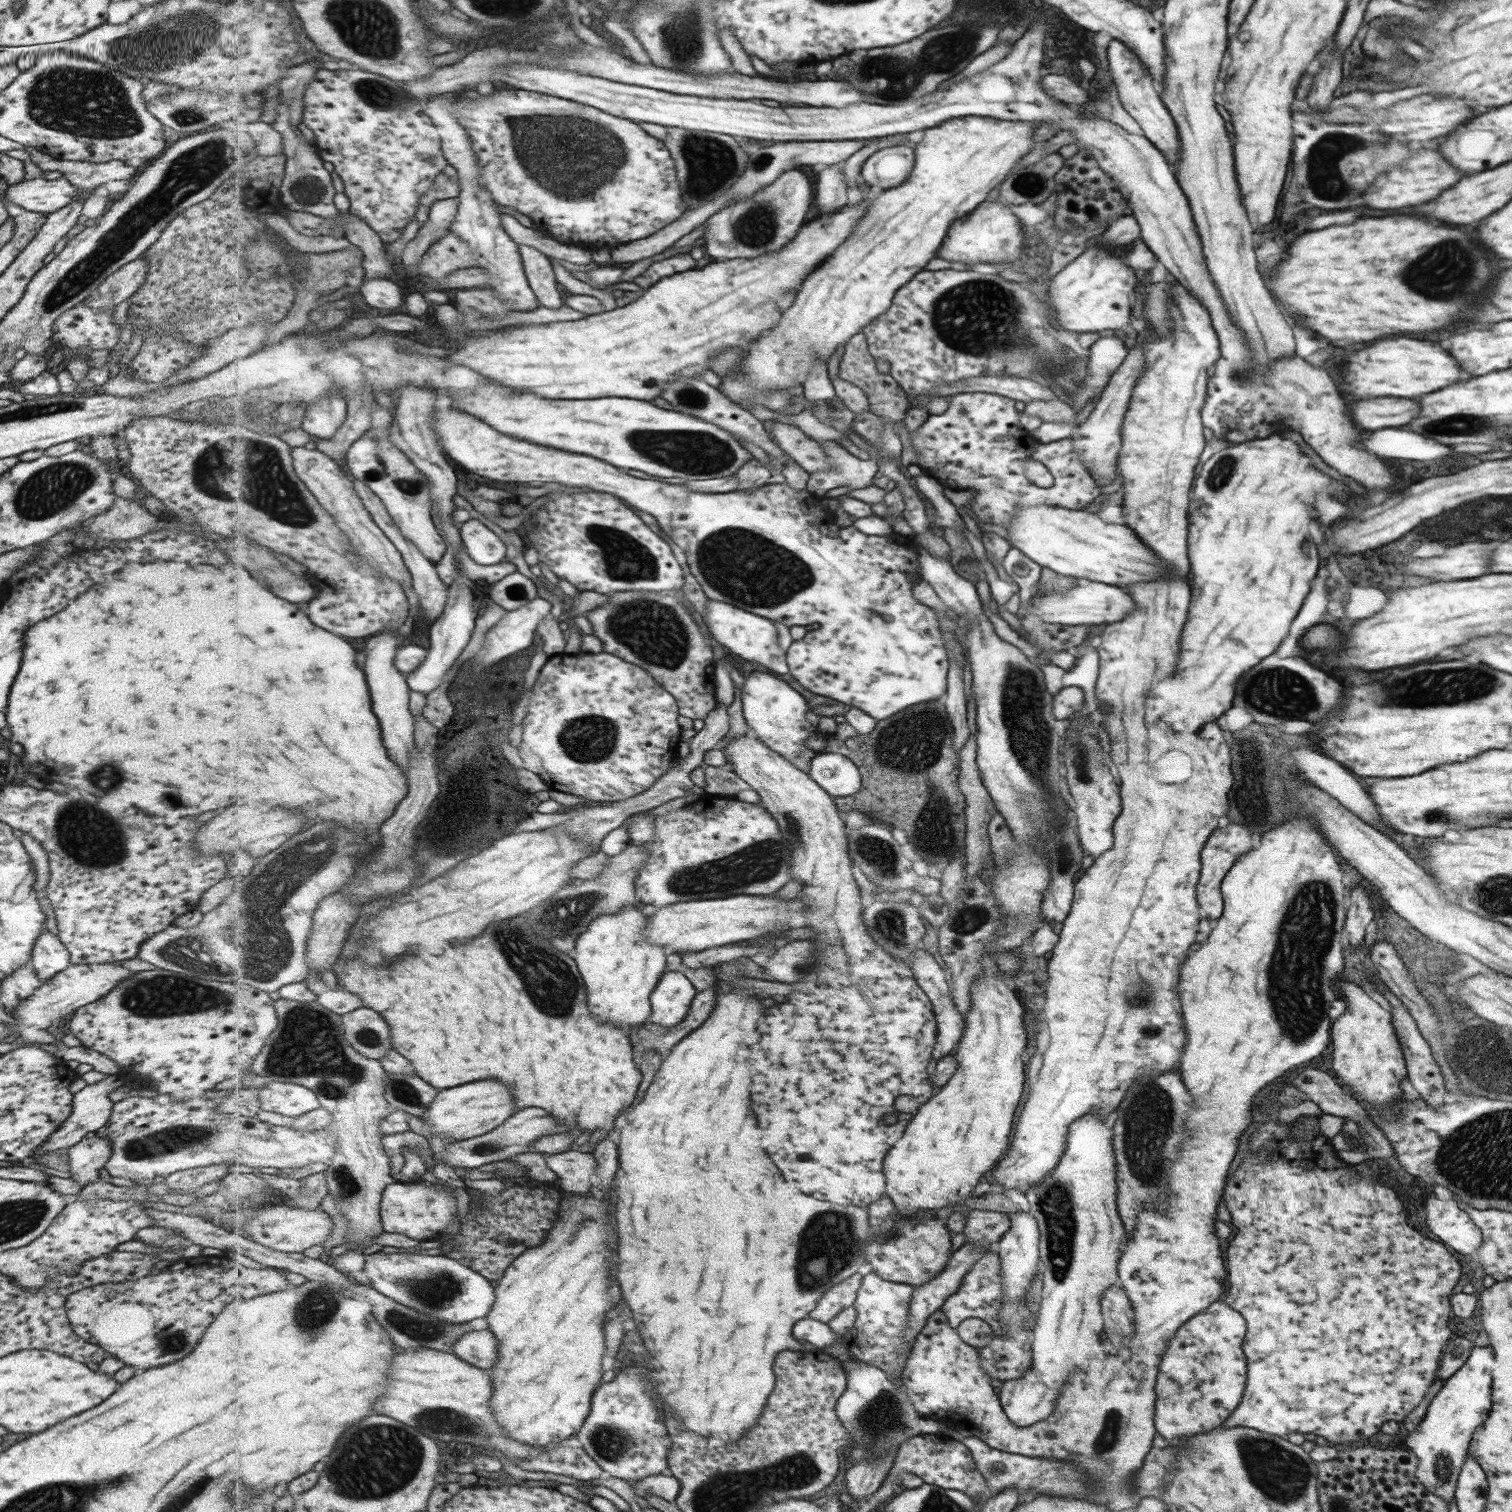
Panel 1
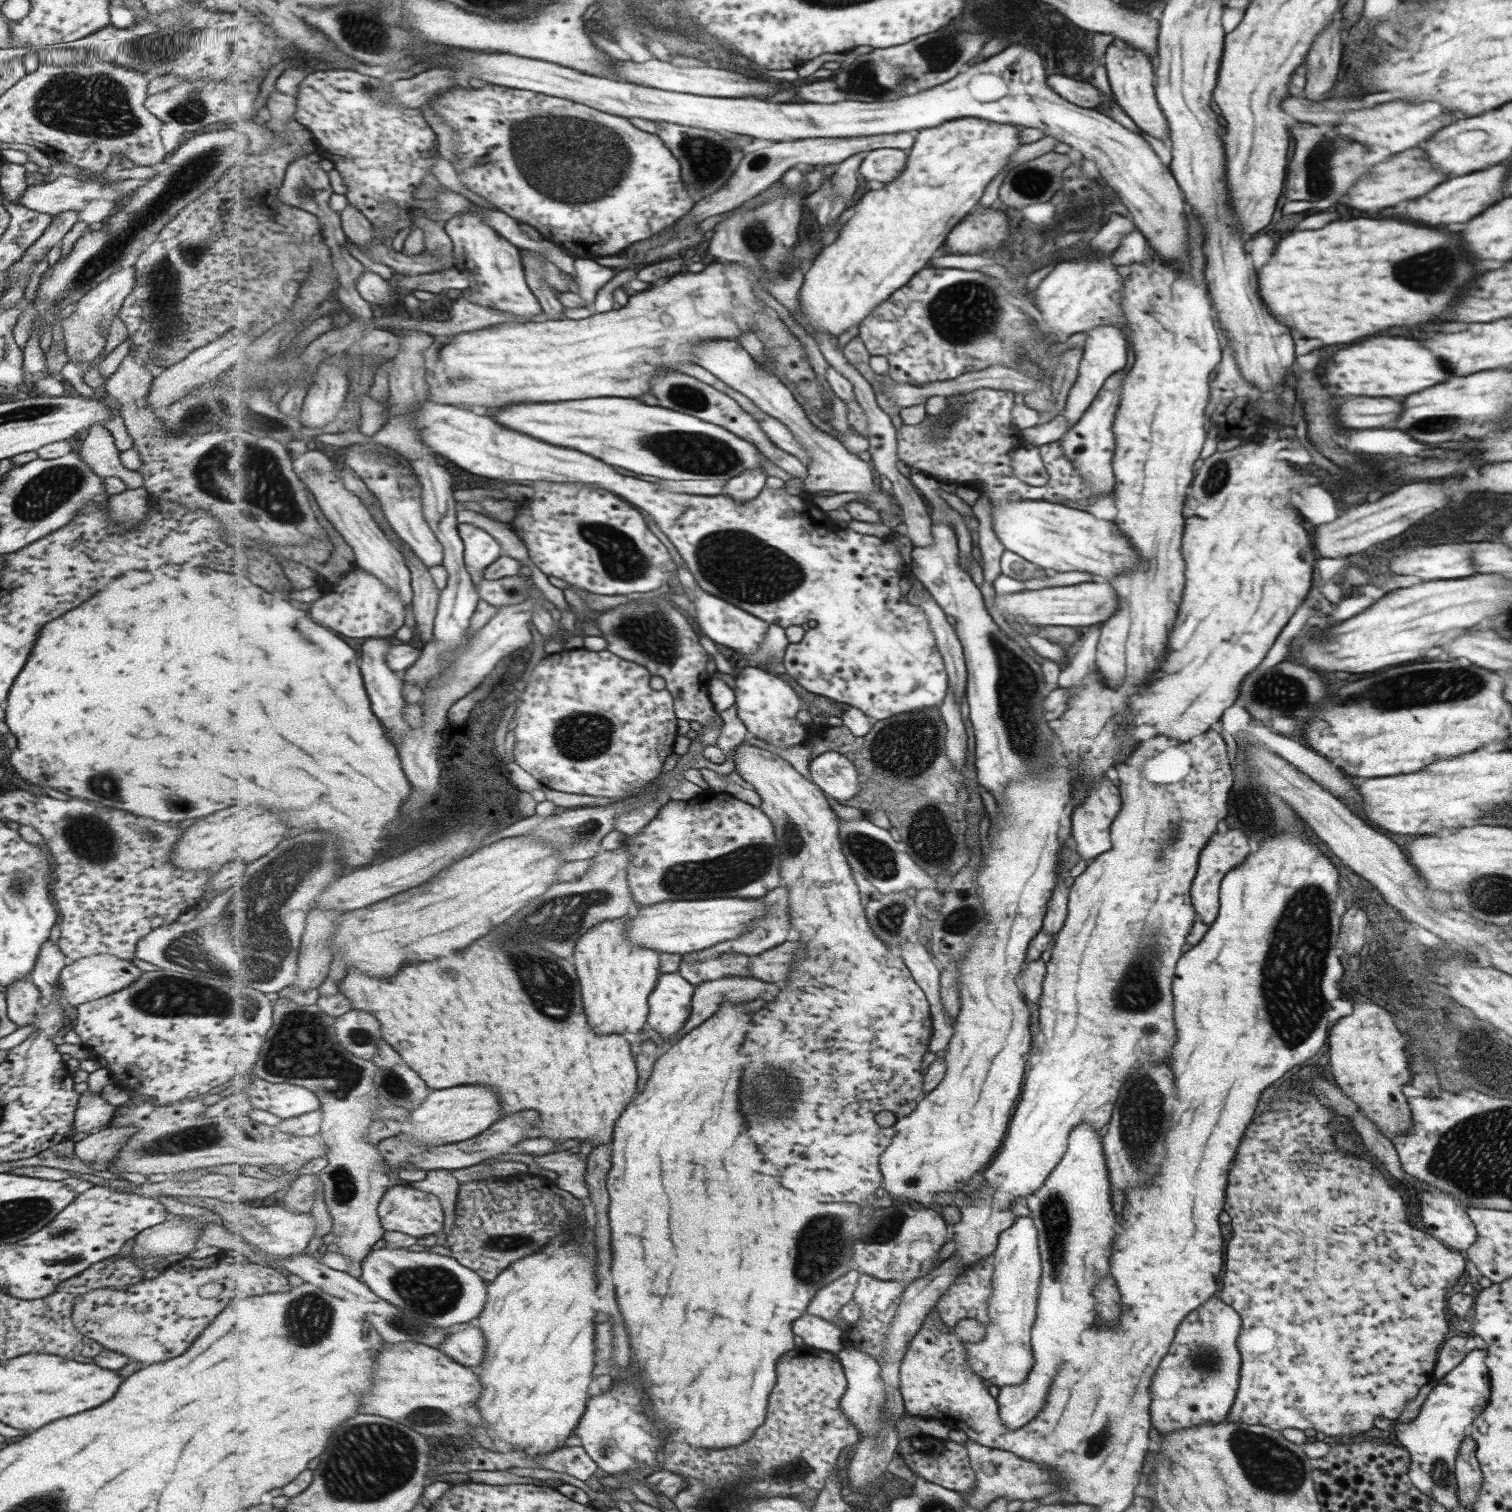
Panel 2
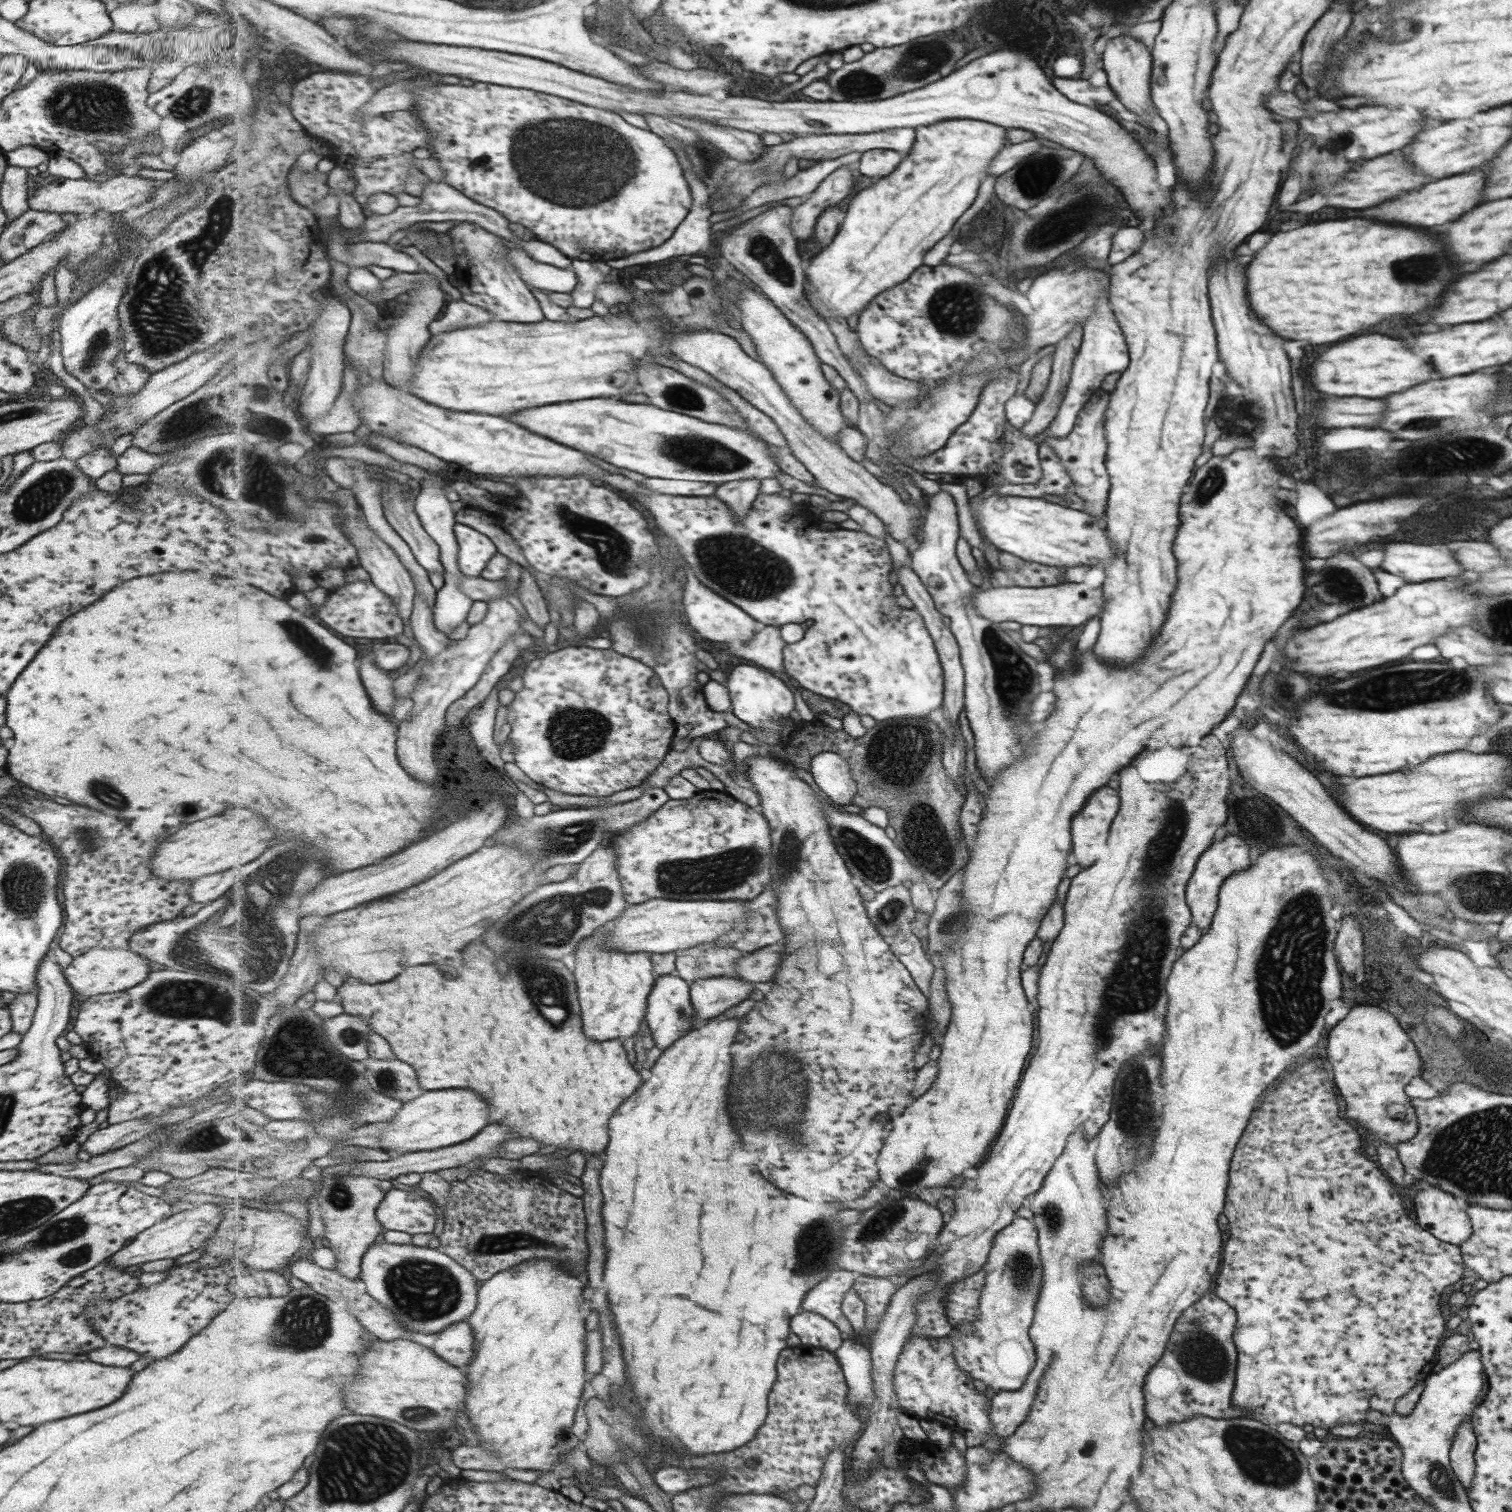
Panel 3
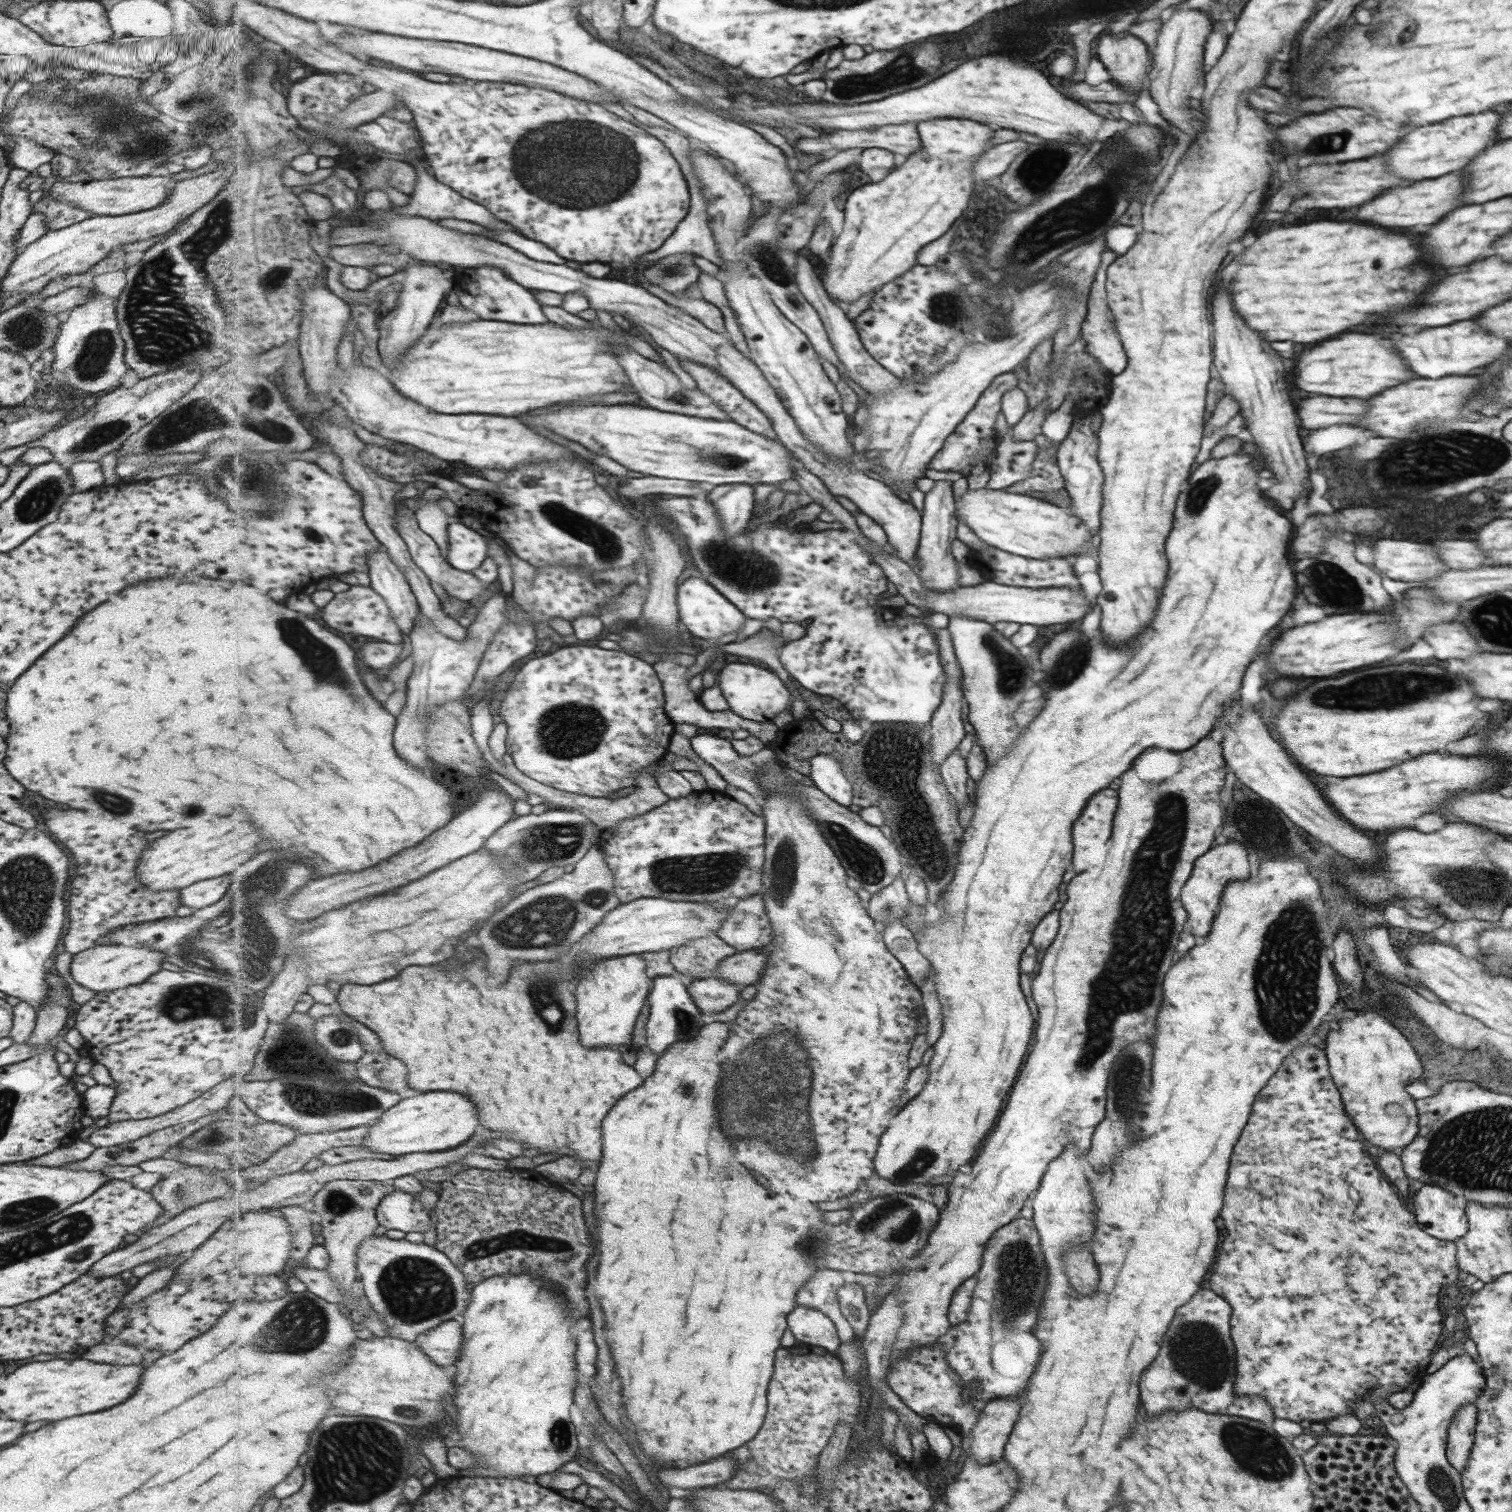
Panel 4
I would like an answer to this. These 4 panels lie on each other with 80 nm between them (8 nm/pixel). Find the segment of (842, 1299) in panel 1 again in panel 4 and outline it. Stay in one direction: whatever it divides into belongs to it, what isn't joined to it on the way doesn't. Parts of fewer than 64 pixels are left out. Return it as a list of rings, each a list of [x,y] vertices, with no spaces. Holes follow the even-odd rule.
[[[818,1269],[817,1274],[803,1288],[799,1288],[799,1292],[795,1292],[798,1306],[816,1308],[833,1319],[843,1343],[857,1339],[856,1330],[844,1315],[840,1305],[840,1288],[850,1278],[843,1271]]]

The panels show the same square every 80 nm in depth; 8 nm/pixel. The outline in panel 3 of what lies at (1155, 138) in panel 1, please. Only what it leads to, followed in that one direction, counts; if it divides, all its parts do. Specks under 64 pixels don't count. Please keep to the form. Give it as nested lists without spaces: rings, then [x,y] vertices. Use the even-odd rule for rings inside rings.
[[[1119,35],[1111,40],[1107,40],[1105,50],[1101,54],[1103,70],[1107,74],[1108,86],[1114,92],[1117,100],[1123,106],[1133,112],[1136,122],[1141,126],[1149,127],[1151,117],[1149,116],[1150,106],[1150,72],[1152,56],[1150,50],[1145,49],[1144,44],[1129,35]]]

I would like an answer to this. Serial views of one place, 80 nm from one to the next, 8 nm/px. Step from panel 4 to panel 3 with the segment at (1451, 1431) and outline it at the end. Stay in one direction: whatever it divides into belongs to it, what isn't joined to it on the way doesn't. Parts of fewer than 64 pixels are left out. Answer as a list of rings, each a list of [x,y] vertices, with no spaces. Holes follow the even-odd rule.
[[[1470,1418],[1458,1426],[1457,1435],[1450,1447],[1450,1464],[1456,1479],[1460,1481],[1466,1492],[1472,1488],[1474,1482],[1476,1450],[1476,1435],[1472,1432]]]

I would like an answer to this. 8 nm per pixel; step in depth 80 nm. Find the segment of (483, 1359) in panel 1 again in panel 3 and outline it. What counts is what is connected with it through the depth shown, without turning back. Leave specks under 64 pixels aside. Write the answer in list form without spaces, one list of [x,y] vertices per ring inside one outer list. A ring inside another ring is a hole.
[[[461,1321],[436,1334],[431,1348],[445,1360],[467,1367],[476,1358],[475,1332],[468,1321]]]

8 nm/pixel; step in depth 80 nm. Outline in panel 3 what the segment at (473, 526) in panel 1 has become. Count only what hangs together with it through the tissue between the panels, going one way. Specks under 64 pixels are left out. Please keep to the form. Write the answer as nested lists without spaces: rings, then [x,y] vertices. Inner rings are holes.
[[[458,523],[455,526],[455,534],[461,547],[459,555],[461,570],[466,576],[481,577],[490,560],[498,553],[497,546],[489,536],[465,524]]]

